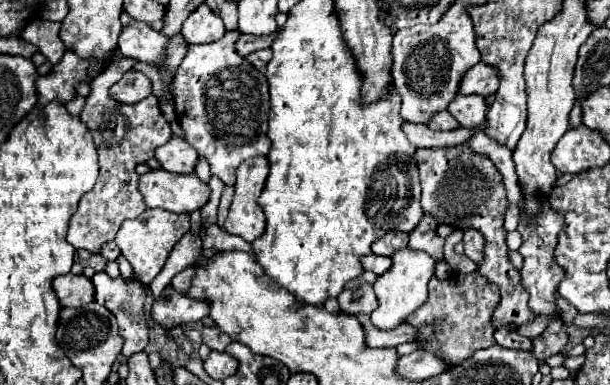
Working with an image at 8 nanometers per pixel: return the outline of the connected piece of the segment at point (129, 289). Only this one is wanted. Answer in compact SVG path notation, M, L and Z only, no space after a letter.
M95 273L91 277L91 283L95 287L95 301L105 305L117 317L119 335L125 339L121 355L125 359L129 359L131 355L143 351L147 341L149 341L149 329L147 329L147 321L145 321L145 313L143 313L143 301L145 301L143 285L139 281L135 281L135 279L131 279L131 281L123 281L121 277L111 279L107 273Z

